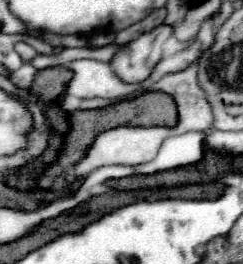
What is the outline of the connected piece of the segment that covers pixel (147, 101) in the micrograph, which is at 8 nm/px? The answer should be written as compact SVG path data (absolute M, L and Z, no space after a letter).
M143 93L139 97L133 97L133 99L125 99L125 101L119 101L115 105L107 105L103 109L91 109L91 111L73 111L69 113L69 133L65 135L65 141L63 141L63 151L61 155L43 171L38 180L40 188L50 190L53 188L53 179L61 173L61 169L65 171L67 167L71 167L73 163L77 163L85 151L89 149L91 141L95 139L97 133L101 131L107 131L107 129L113 129L117 125L131 125L131 127L153 127L153 125L169 125L173 127L177 123L177 107L175 107L175 101L165 95L165 93Z

